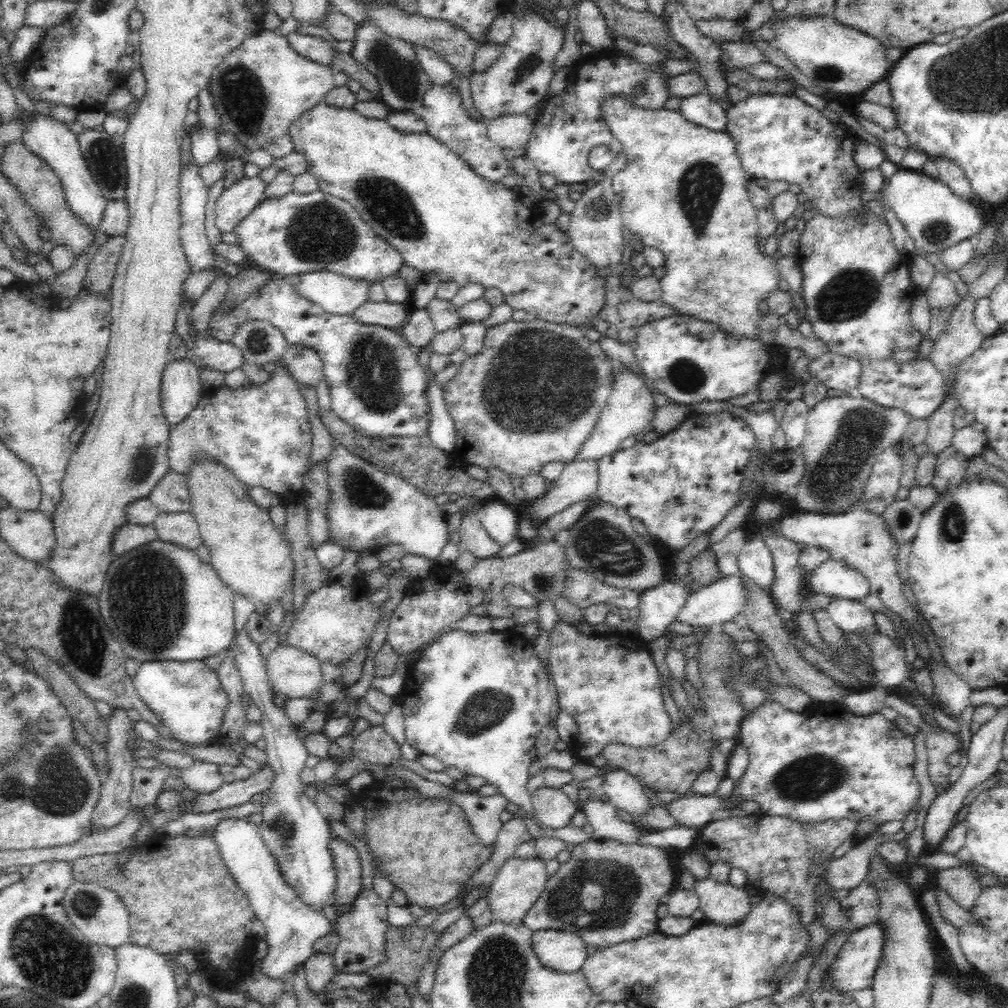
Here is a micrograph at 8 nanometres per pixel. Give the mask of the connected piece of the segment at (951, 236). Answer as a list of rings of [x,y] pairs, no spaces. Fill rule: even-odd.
[[[899,168],[889,178],[888,187],[886,189],[886,195],[887,195],[888,205],[896,214],[898,220],[900,220],[900,222],[903,224],[904,228],[908,231],[908,234],[914,240],[914,244],[915,244],[914,254],[916,255],[923,256],[925,252],[926,253],[928,252],[928,254],[931,254],[933,252],[940,254],[940,252],[943,251],[945,248],[948,248],[949,246],[954,246],[956,243],[962,242],[962,240],[966,240],[966,238],[975,240],[975,236],[977,234],[980,234],[981,227],[985,224],[984,216],[982,215],[982,210],[980,210],[980,208],[978,208],[978,206],[976,206],[976,204],[974,204],[972,200],[966,201],[963,198],[958,197],[958,195],[955,195],[954,192],[952,192],[952,189],[950,189],[950,187],[946,183],[943,183],[938,178],[930,177],[926,175],[926,173],[919,173],[914,169]]]

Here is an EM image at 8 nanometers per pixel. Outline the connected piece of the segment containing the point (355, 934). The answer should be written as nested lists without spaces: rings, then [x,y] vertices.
[[[364,888],[354,900],[350,910],[342,910],[337,913],[337,933],[340,942],[333,955],[333,963],[338,972],[344,973],[366,973],[368,968],[378,966],[384,962],[386,928],[390,925],[387,921],[388,909],[387,903],[377,897],[374,888],[364,891]]]

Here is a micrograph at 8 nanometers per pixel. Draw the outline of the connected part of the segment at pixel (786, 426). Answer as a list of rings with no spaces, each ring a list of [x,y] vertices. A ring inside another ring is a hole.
[[[792,400],[788,403],[780,422],[780,427],[785,434],[786,449],[798,450],[802,444],[810,410],[803,400]]]

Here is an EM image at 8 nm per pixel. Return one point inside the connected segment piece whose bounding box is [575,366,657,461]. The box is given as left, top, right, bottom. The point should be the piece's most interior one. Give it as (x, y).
(630, 407)

